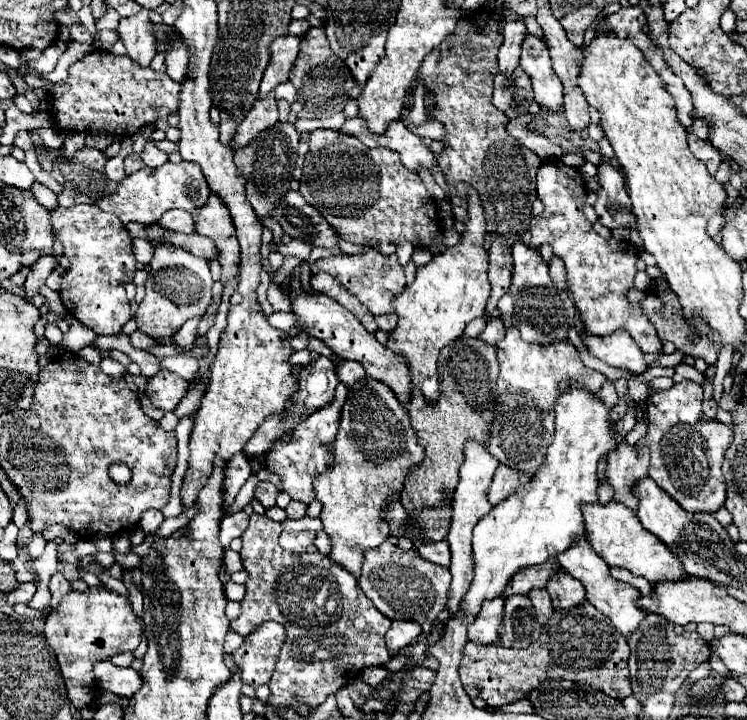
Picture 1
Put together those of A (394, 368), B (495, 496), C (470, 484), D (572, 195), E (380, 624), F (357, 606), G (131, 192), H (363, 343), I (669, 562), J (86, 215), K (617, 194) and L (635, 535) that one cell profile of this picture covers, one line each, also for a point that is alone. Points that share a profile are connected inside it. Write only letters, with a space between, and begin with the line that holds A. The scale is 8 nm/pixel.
A H
B
C
D
E F
G
I L
J
K

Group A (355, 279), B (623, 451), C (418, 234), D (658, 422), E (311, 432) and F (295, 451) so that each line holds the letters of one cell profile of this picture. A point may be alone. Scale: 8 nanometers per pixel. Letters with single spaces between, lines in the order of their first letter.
A
B
C
D
E F

